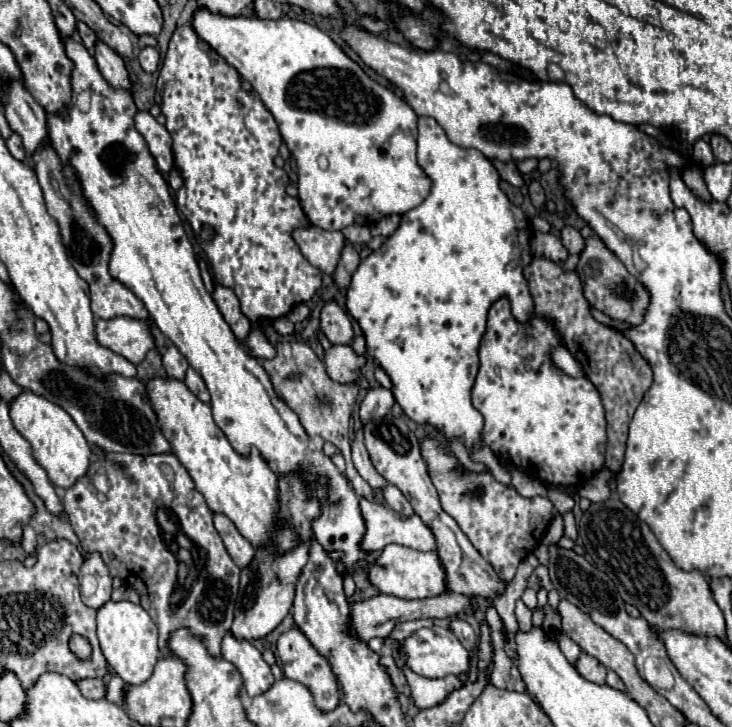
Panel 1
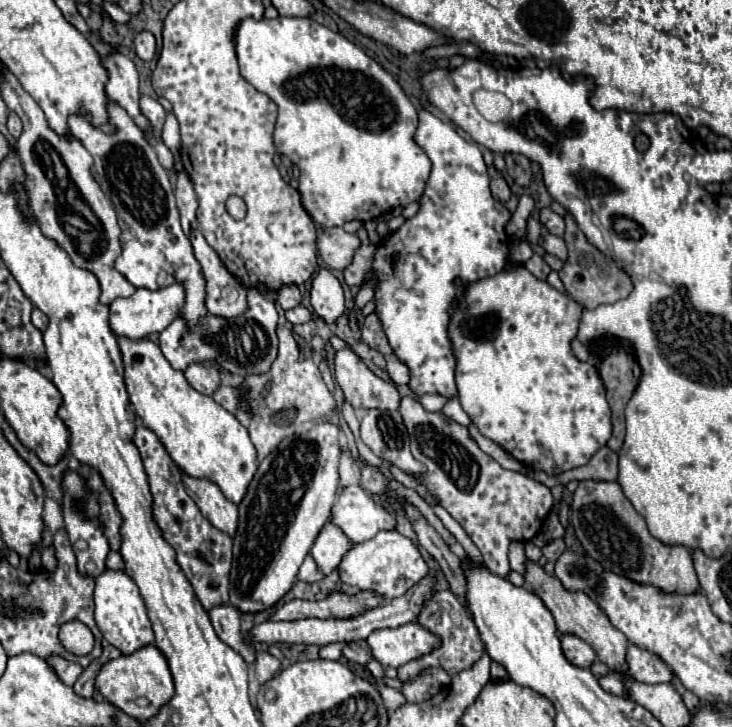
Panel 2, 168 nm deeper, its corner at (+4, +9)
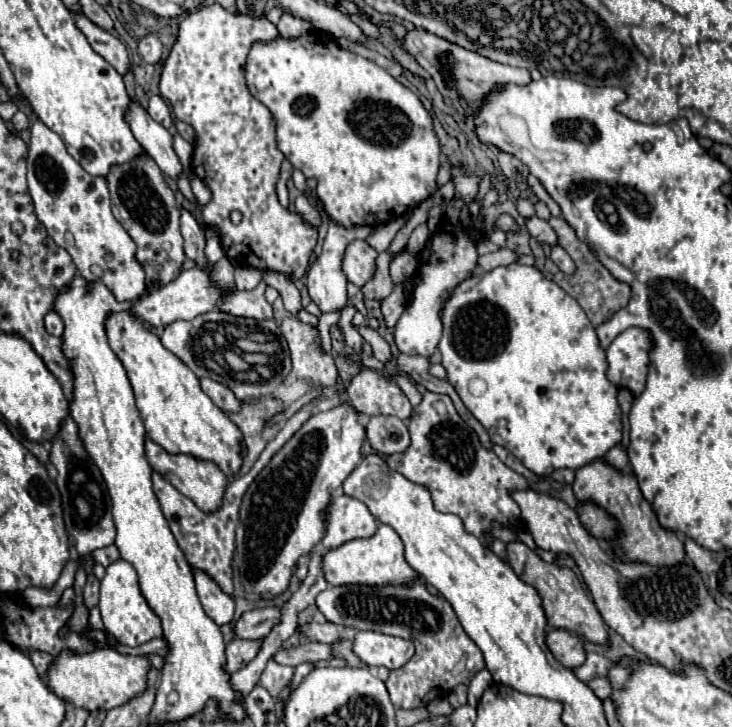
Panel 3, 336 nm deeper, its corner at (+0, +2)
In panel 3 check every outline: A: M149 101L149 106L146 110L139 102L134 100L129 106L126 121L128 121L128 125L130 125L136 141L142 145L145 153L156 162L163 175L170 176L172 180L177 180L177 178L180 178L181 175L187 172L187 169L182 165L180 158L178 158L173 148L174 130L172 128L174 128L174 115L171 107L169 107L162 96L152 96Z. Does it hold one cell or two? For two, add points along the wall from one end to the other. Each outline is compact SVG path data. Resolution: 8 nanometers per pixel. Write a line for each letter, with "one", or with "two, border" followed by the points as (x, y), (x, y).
A: two, border (147, 110), (161, 125), (171, 129)

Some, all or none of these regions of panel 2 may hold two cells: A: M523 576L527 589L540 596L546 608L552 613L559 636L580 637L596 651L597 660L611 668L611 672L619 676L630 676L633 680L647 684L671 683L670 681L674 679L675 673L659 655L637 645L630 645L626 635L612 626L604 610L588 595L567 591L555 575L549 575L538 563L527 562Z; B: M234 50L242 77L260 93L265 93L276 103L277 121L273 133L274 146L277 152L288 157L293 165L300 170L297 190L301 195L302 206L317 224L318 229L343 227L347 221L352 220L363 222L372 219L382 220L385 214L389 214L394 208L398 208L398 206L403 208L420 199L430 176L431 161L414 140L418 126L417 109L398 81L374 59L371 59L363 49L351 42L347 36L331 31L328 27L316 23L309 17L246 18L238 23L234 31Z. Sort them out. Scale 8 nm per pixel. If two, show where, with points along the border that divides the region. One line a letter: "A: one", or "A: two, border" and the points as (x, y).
A: two, border (630, 645), (627, 648), (624, 659), (625, 669), (629, 675)
B: one

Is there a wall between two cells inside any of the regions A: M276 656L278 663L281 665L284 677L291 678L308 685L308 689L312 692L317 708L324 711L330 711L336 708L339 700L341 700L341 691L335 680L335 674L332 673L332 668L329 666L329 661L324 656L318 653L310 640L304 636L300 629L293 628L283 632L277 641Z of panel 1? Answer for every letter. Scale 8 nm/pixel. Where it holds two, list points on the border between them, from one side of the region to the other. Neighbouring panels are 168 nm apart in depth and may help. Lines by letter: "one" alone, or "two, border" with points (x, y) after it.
A: one

